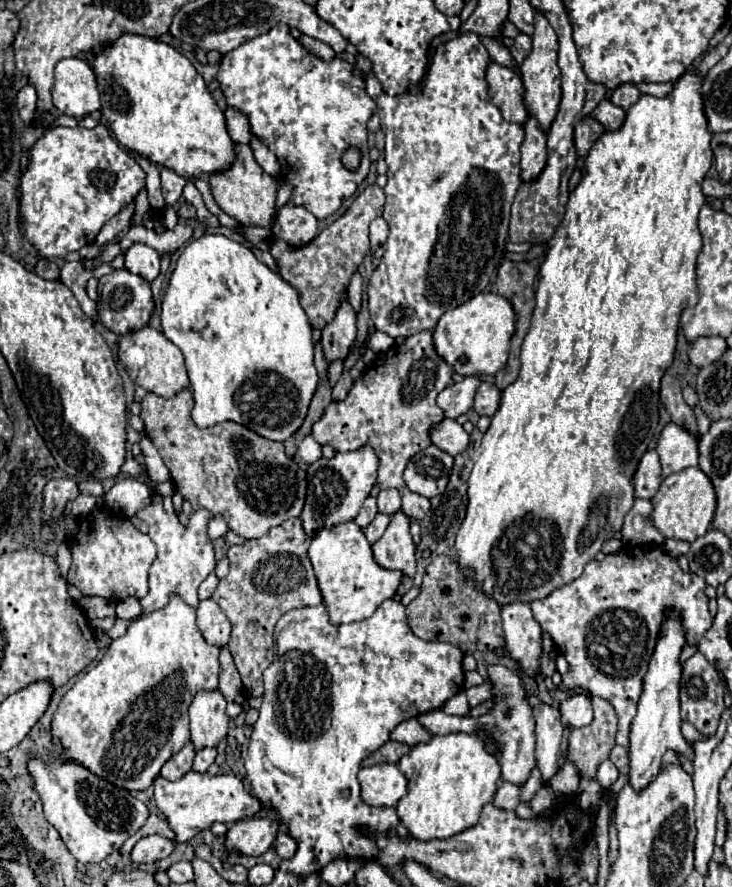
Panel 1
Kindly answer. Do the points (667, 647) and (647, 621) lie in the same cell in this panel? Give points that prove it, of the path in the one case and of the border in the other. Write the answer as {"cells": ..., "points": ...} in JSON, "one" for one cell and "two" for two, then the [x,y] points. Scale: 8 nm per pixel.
{"cells":"two","points":[[640,695],[644,677],[648,672],[650,659],[658,644],[666,613],[669,610],[677,610],[683,620],[682,627],[686,638],[685,645]]}

